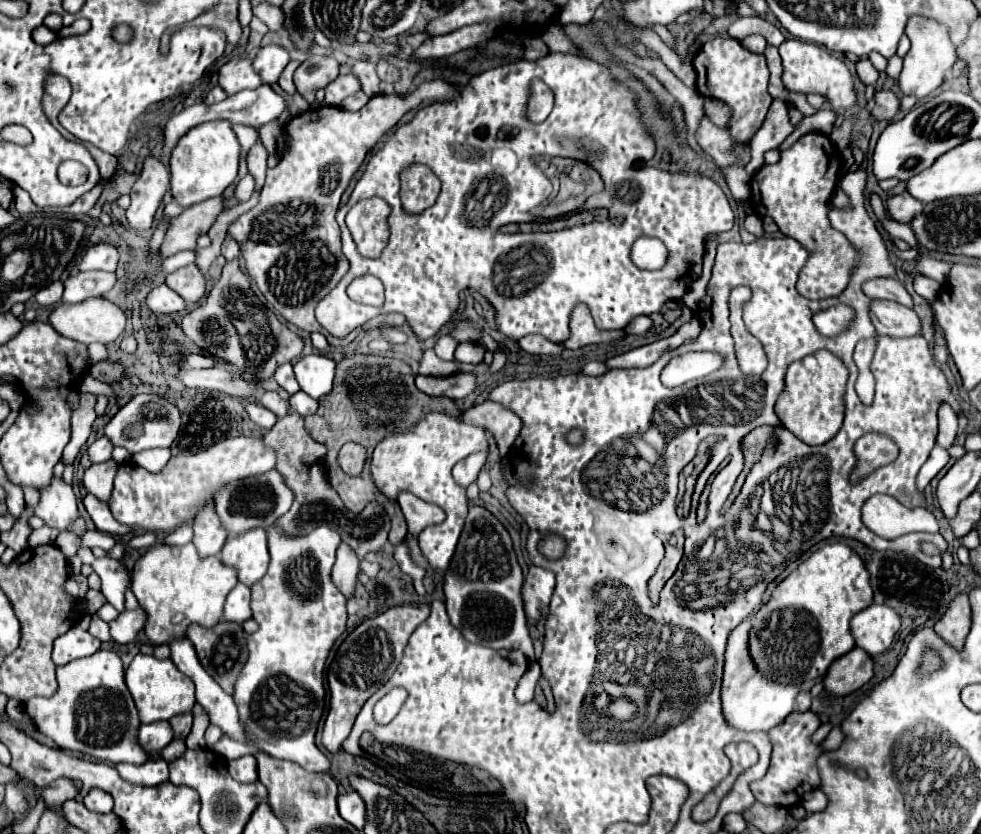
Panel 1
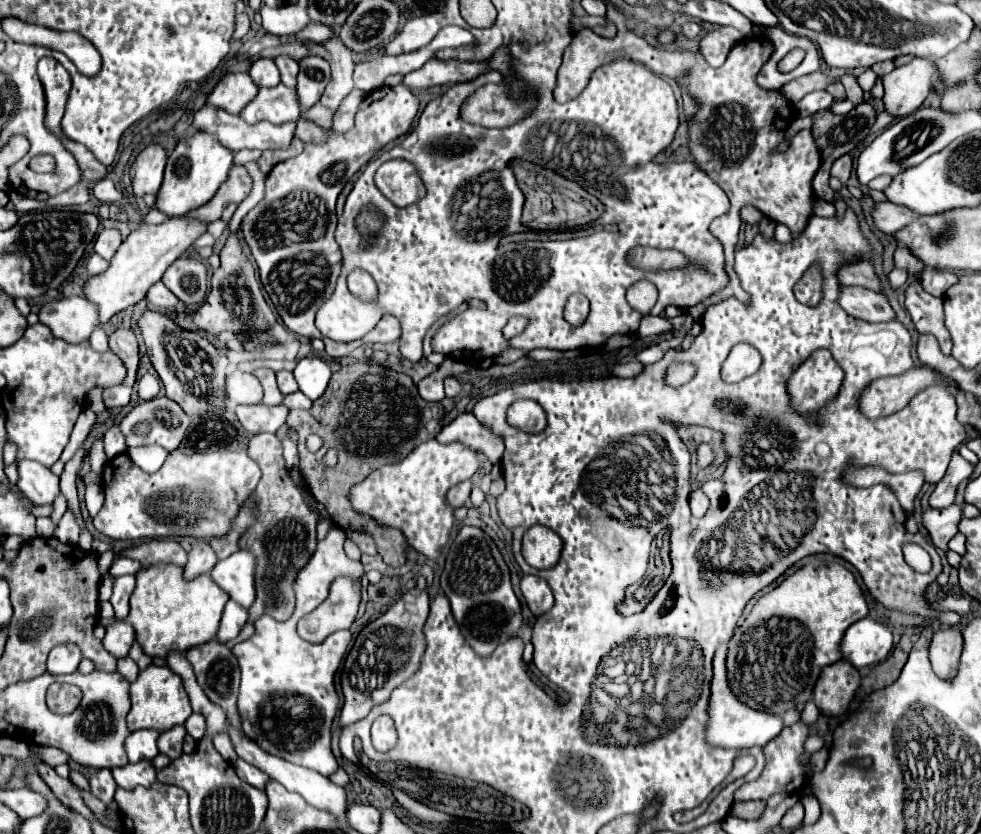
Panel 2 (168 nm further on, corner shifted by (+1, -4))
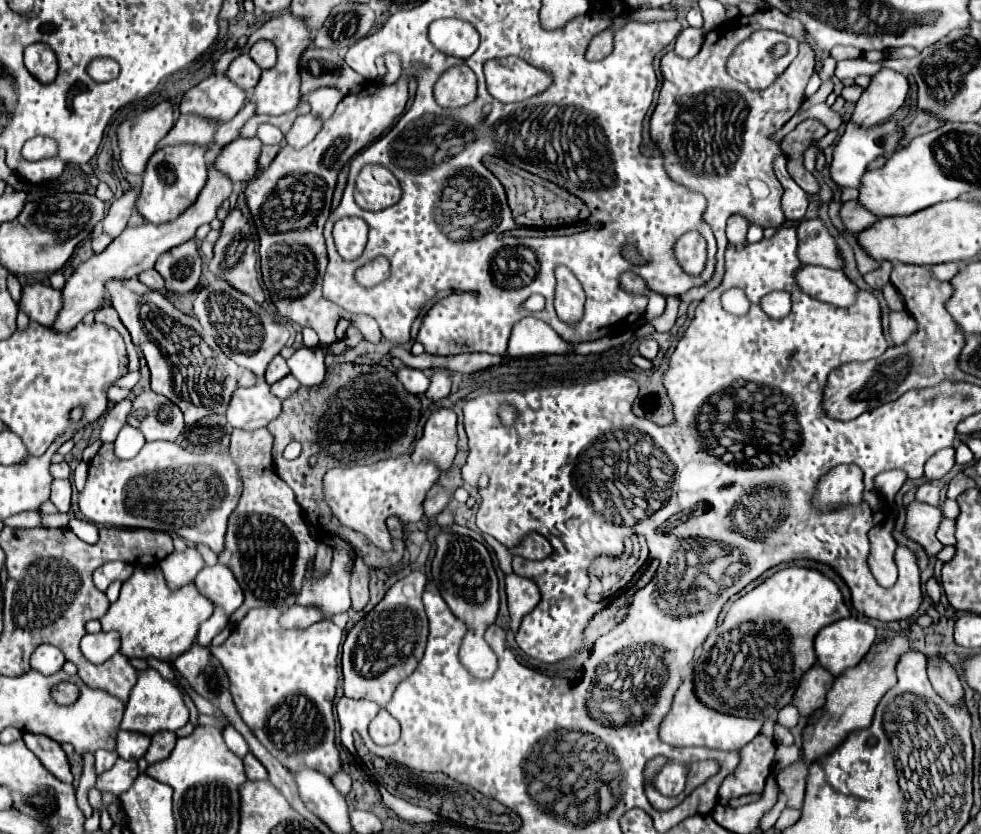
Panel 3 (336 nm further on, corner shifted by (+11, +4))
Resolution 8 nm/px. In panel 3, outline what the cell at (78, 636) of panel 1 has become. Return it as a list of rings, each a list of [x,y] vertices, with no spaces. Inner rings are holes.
[[[41,644],[33,654],[31,654],[31,668],[49,676],[61,670],[65,662],[65,656],[59,648],[55,648],[53,644]]]

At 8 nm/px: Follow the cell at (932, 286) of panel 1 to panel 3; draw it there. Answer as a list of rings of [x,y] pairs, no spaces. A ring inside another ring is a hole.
[[[949,262],[949,264],[935,264],[935,266],[929,266],[929,268],[931,268],[931,276],[935,276],[937,280],[949,280],[959,270],[959,266],[953,264],[953,262]]]

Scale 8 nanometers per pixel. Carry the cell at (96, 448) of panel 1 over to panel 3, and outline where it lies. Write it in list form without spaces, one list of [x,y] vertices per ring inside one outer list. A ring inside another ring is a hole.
[[[121,400],[119,404],[115,404],[103,418],[103,426],[101,426],[101,442],[115,442],[119,430],[125,426],[125,418],[131,410],[131,400]]]

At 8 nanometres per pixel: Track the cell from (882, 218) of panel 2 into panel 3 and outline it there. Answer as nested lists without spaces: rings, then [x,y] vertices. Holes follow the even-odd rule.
[[[857,200],[843,202],[843,206],[841,206],[841,218],[843,218],[843,222],[845,222],[845,226],[847,226],[849,232],[863,232],[871,224],[875,224],[875,220],[879,220],[879,216],[875,216],[873,212],[869,212],[867,208],[863,208]]]

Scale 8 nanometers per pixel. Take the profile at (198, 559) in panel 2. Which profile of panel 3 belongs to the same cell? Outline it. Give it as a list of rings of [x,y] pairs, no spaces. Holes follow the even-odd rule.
[[[189,546],[185,552],[171,552],[171,556],[161,560],[159,566],[165,574],[169,588],[177,590],[177,588],[193,582],[197,572],[205,566],[205,562],[203,562],[203,556],[199,554],[199,550],[195,546]]]

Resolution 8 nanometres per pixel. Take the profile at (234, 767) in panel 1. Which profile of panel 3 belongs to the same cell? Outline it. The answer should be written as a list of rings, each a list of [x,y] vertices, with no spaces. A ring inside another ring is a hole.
[[[251,752],[243,758],[243,766],[245,766],[245,774],[249,780],[265,780],[267,778],[267,770],[255,756],[251,756]]]

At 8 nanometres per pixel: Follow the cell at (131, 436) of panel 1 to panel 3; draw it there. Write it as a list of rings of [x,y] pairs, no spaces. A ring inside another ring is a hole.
[[[153,390],[141,392],[131,404],[127,424],[139,428],[147,442],[169,440],[173,442],[183,432],[183,412],[165,396]]]

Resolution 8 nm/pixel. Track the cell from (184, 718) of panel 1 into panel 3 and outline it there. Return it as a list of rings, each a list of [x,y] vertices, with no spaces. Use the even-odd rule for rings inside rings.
[[[163,730],[159,734],[153,734],[151,736],[151,746],[149,746],[147,754],[145,754],[147,762],[155,764],[155,762],[163,760],[175,748],[175,740],[177,740],[177,736],[173,732],[167,732],[167,730]]]

